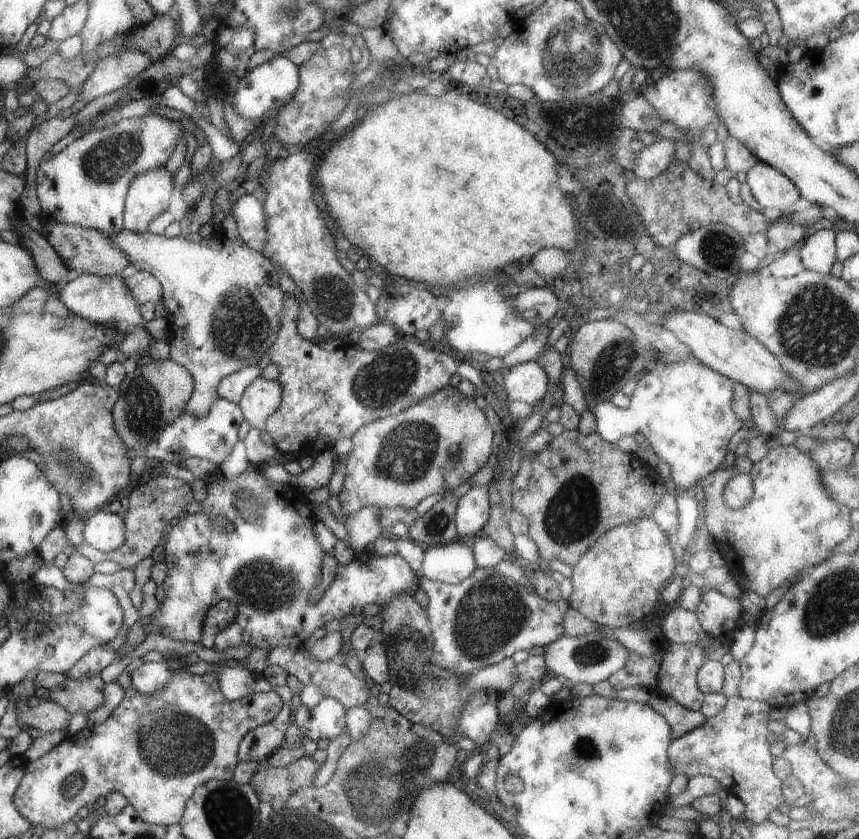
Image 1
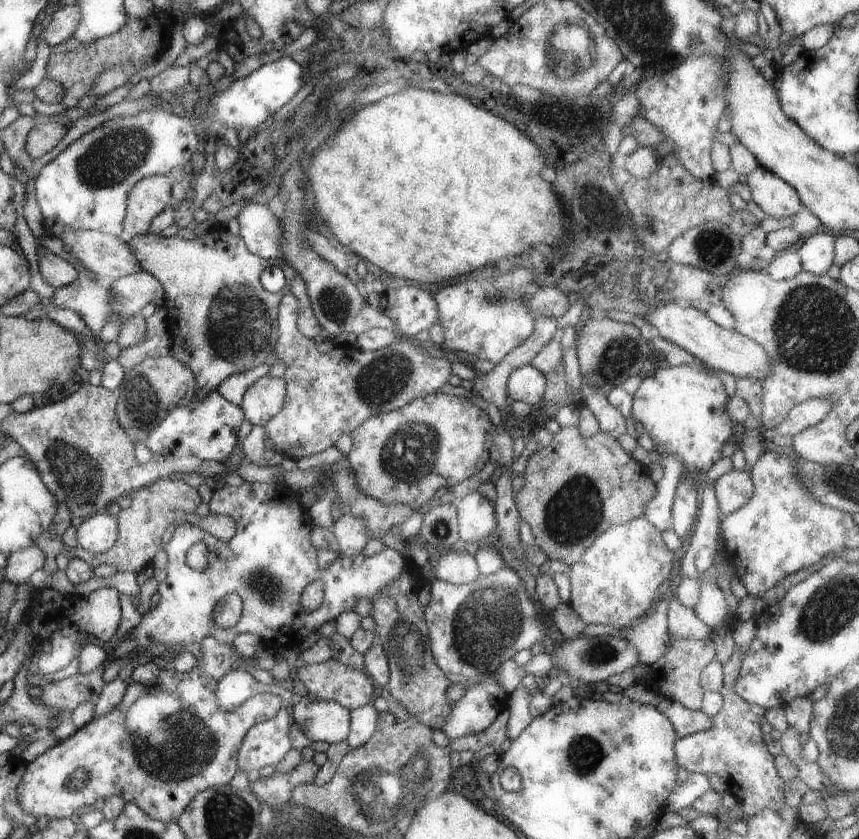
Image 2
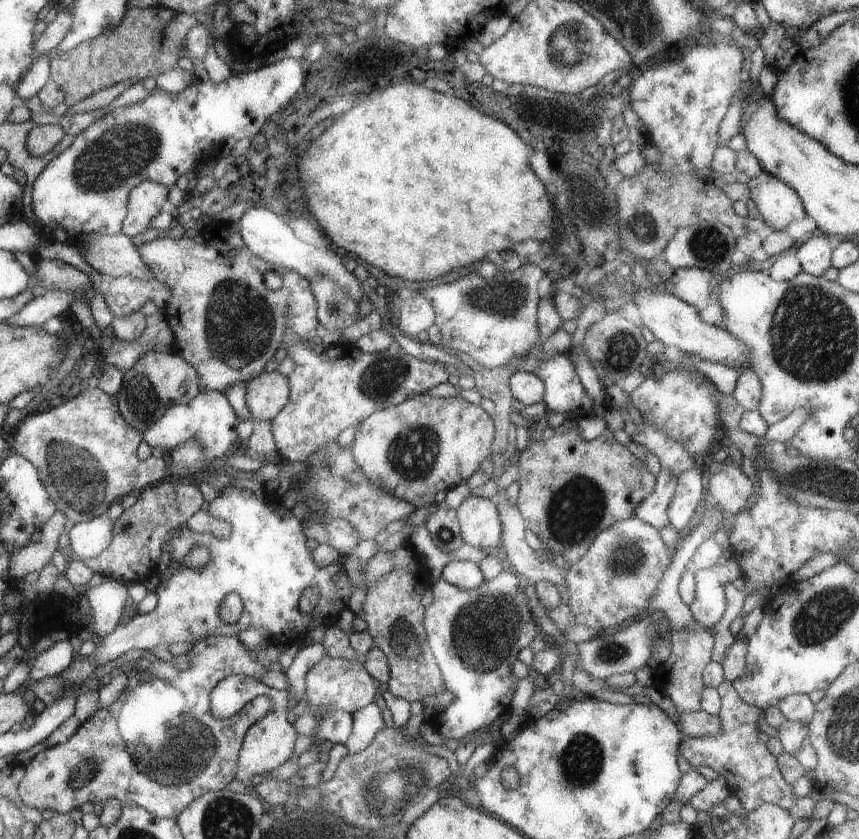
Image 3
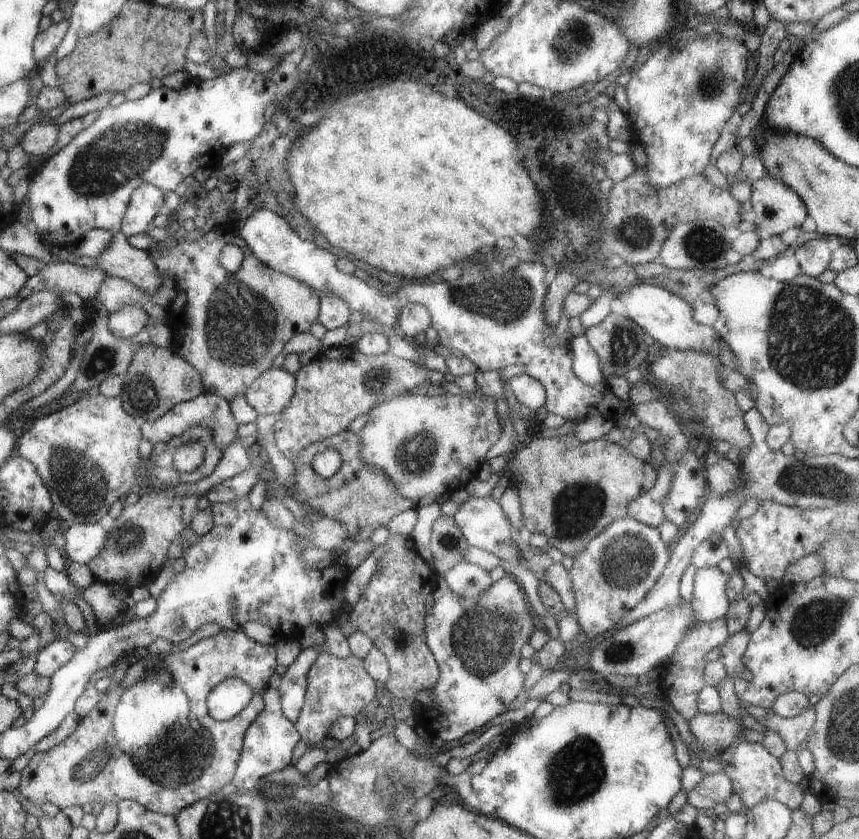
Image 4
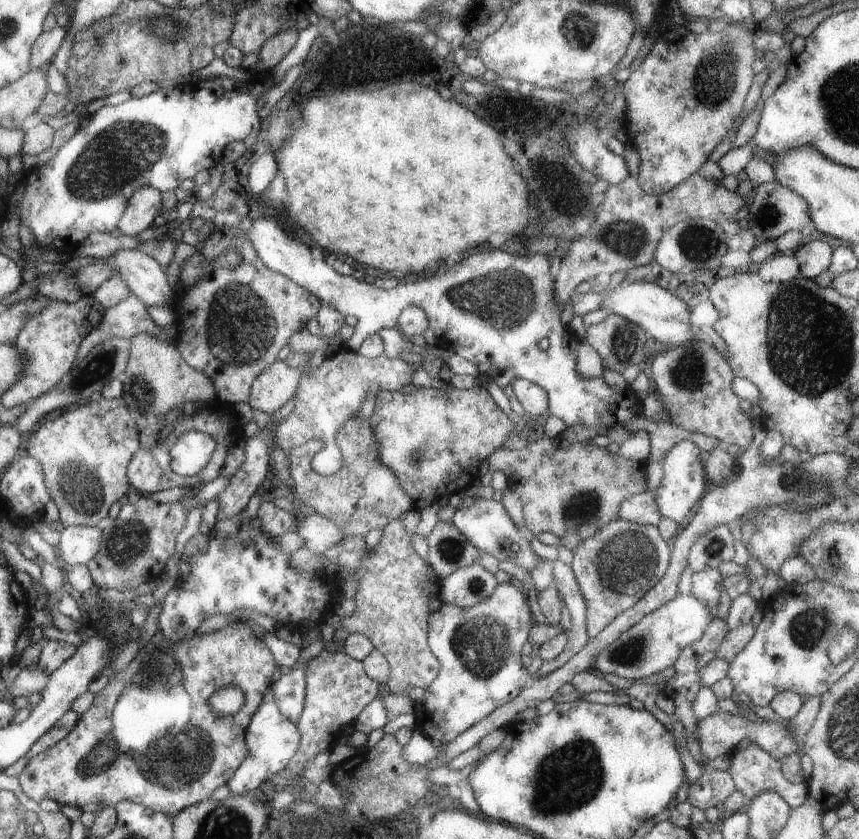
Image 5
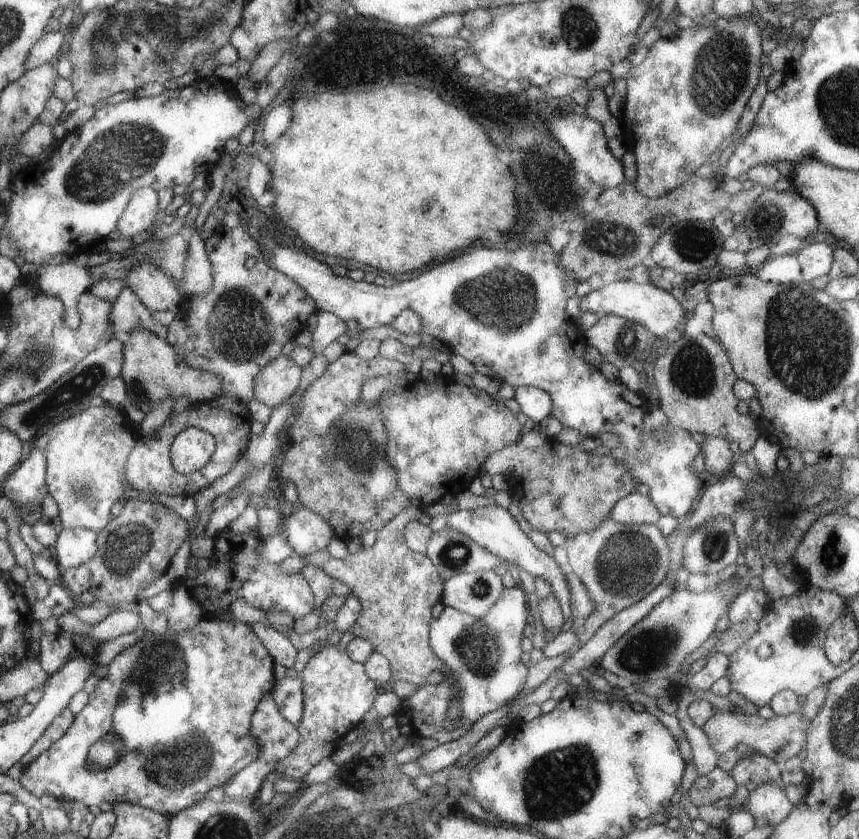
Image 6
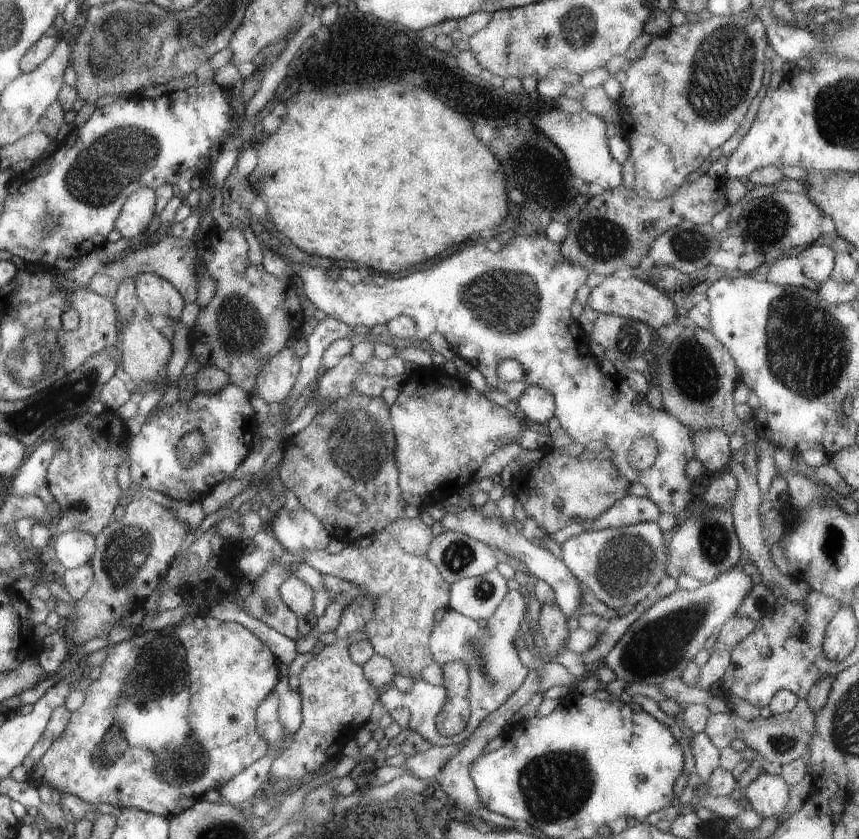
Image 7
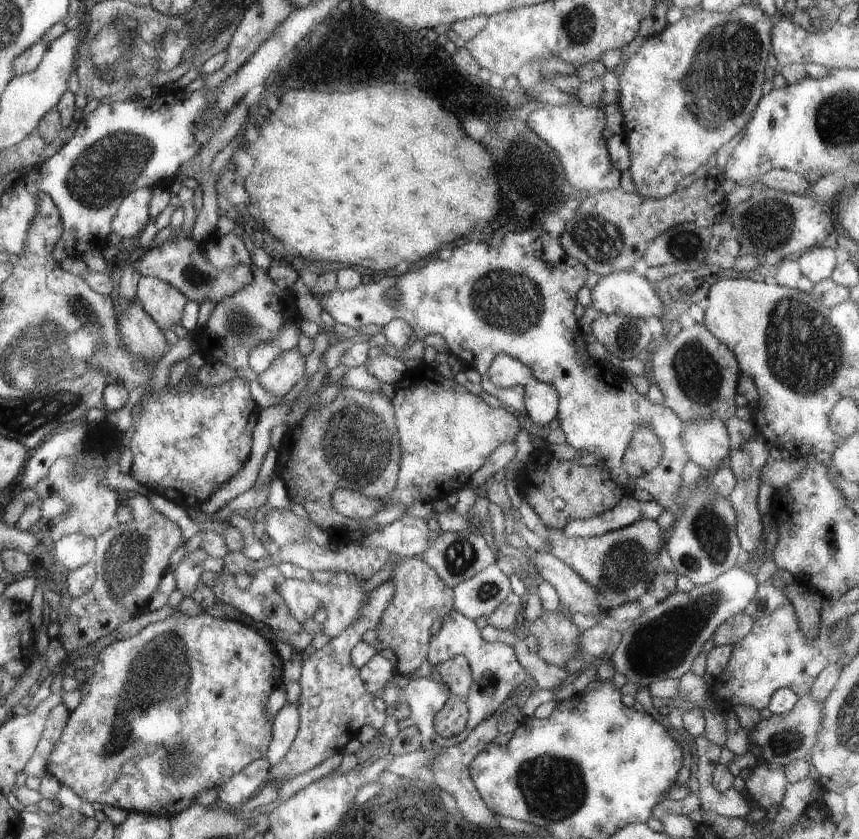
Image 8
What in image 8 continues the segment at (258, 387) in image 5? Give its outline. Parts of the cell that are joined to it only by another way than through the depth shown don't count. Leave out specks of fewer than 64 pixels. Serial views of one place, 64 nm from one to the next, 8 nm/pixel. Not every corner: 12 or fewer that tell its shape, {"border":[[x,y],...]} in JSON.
{"border":[[293,347],[277,354],[256,381],[282,397],[302,378],[304,356]]}

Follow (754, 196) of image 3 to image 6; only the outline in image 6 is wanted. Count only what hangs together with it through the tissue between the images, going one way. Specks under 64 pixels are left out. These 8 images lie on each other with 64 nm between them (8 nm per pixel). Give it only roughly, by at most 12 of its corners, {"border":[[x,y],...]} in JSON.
{"border":[[763,190],[738,226],[751,248],[817,232],[796,192]]}

